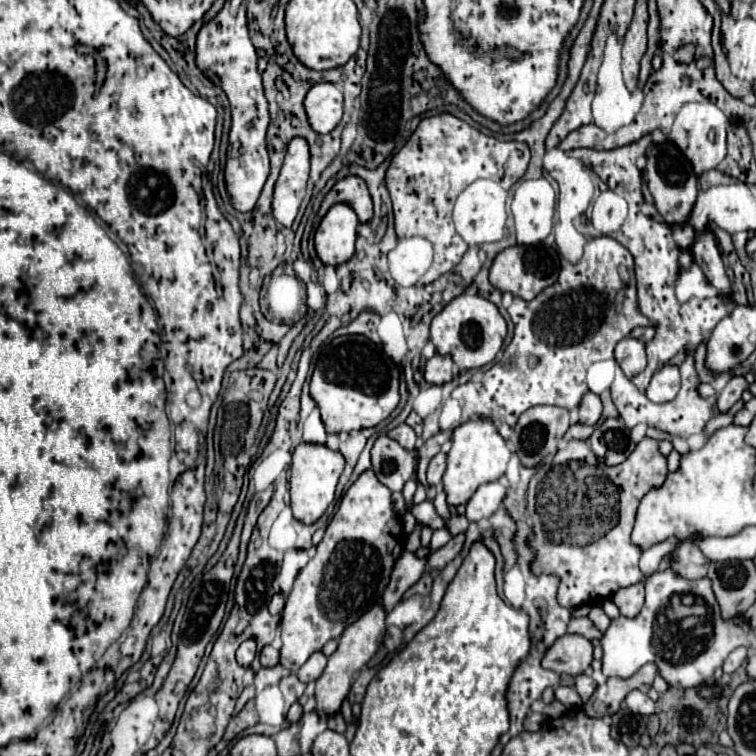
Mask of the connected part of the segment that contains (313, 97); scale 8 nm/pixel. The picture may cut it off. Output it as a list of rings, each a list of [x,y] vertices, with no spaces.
[[[316,83],[308,91],[304,107],[312,129],[326,135],[342,119],[342,91],[334,83]]]

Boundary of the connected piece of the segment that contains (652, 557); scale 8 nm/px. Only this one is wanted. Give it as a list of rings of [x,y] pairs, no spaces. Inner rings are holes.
[[[670,537],[670,539],[666,539],[666,541],[662,541],[662,543],[658,543],[658,545],[650,547],[650,549],[646,549],[646,551],[642,553],[642,557],[640,557],[640,571],[642,571],[644,579],[650,577],[654,571],[658,571],[660,559],[662,559],[668,551],[672,551],[676,543],[678,543],[678,541],[676,541],[674,537]]]

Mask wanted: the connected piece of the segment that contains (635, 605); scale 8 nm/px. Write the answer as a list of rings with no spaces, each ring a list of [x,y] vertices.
[[[636,583],[624,589],[618,589],[612,595],[612,601],[618,605],[624,617],[636,617],[644,605],[644,583]]]

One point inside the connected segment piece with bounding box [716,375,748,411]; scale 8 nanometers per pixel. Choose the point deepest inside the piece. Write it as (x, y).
(732, 392)

